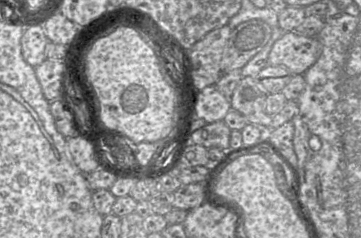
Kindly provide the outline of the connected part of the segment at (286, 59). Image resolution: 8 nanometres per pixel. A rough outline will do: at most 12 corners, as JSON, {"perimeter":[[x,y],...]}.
{"perimeter":[[287,31],[268,65],[304,75],[317,61],[317,37]]}

